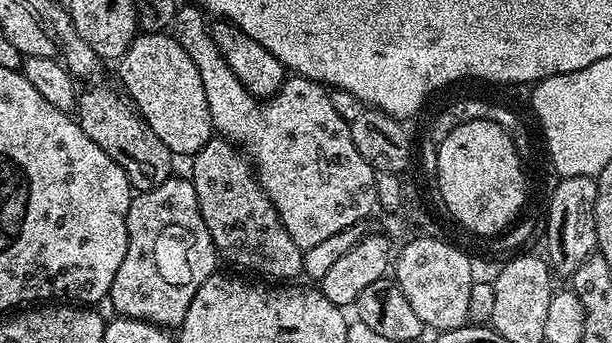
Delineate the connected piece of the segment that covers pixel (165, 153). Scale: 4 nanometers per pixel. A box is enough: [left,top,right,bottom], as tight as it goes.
[76,83,176,193]

